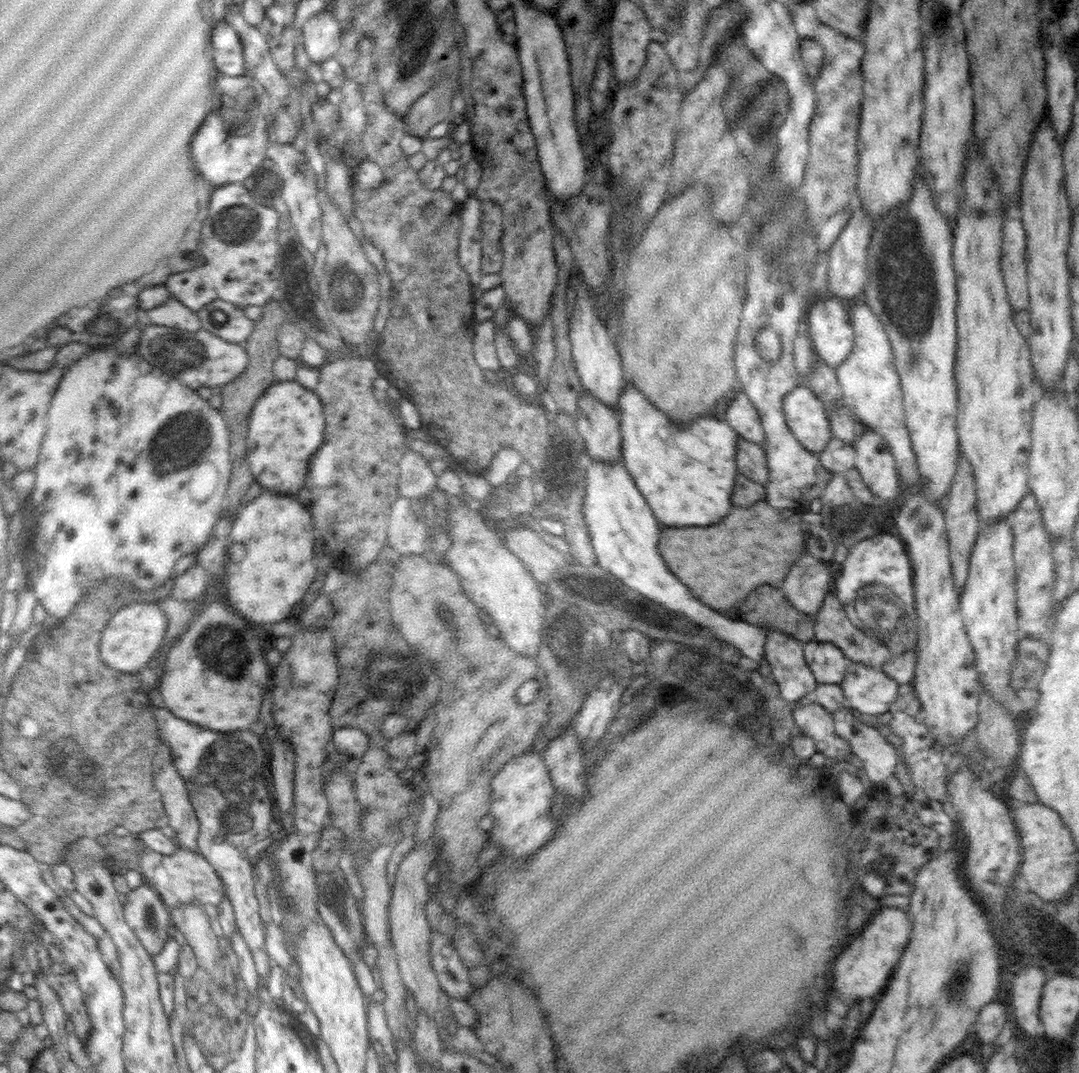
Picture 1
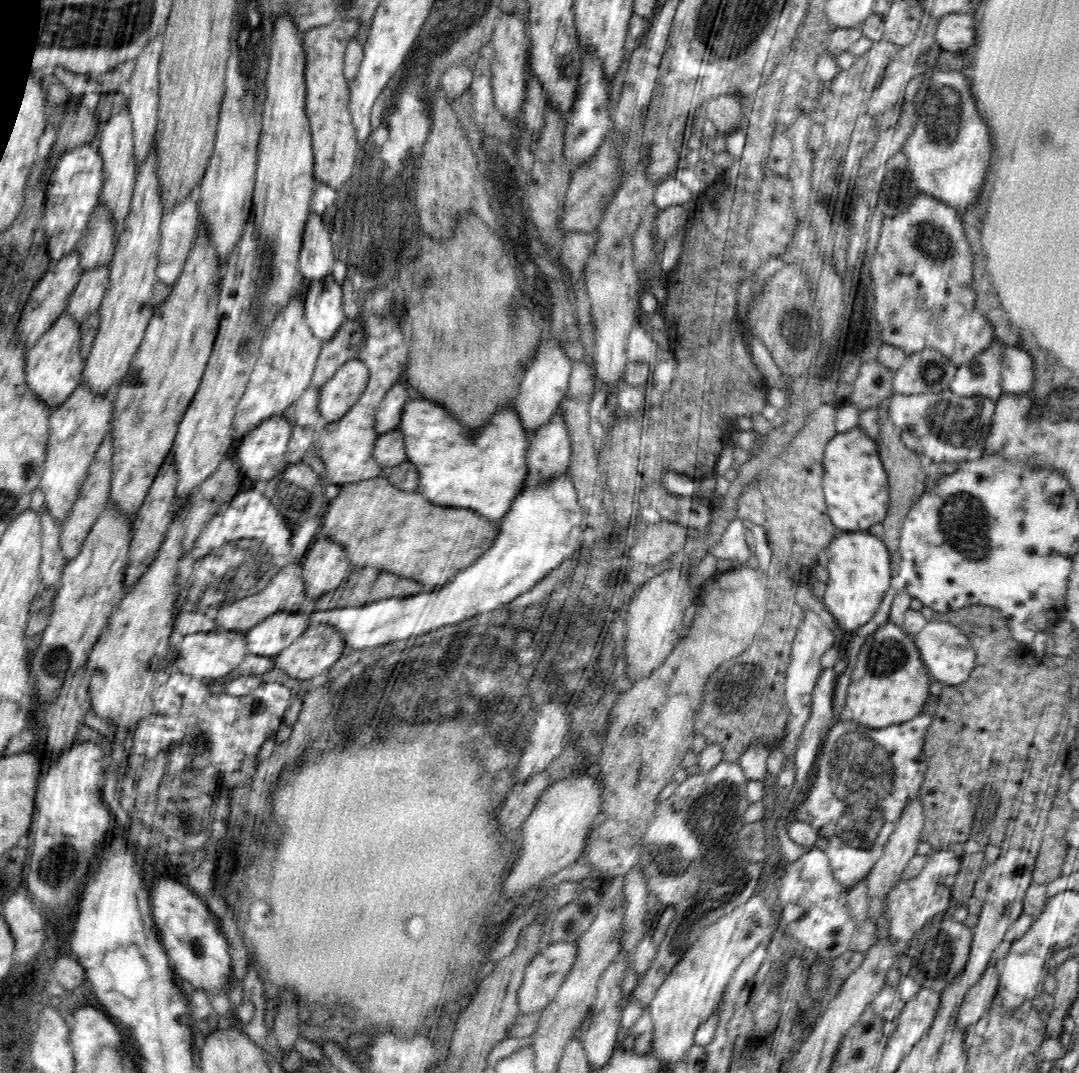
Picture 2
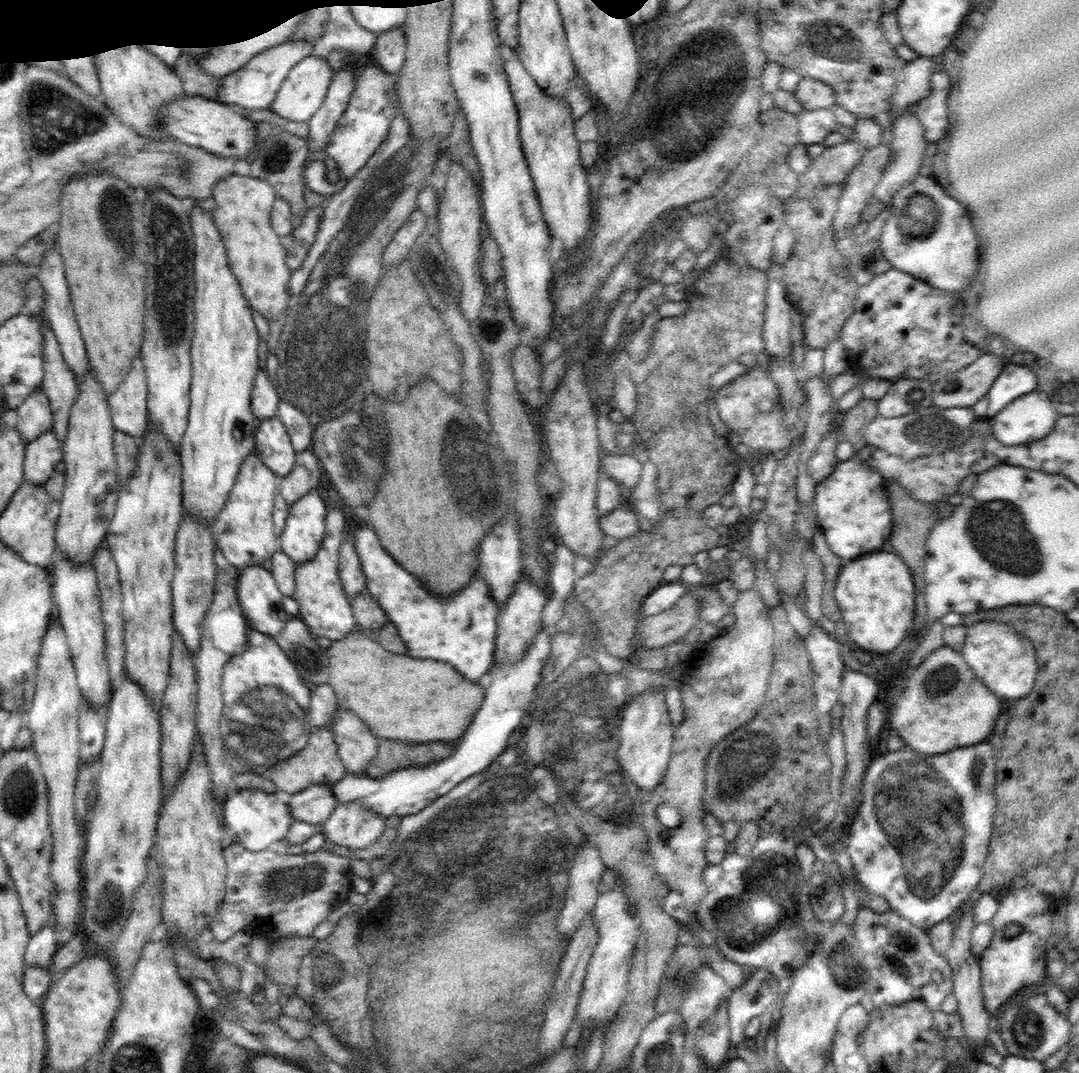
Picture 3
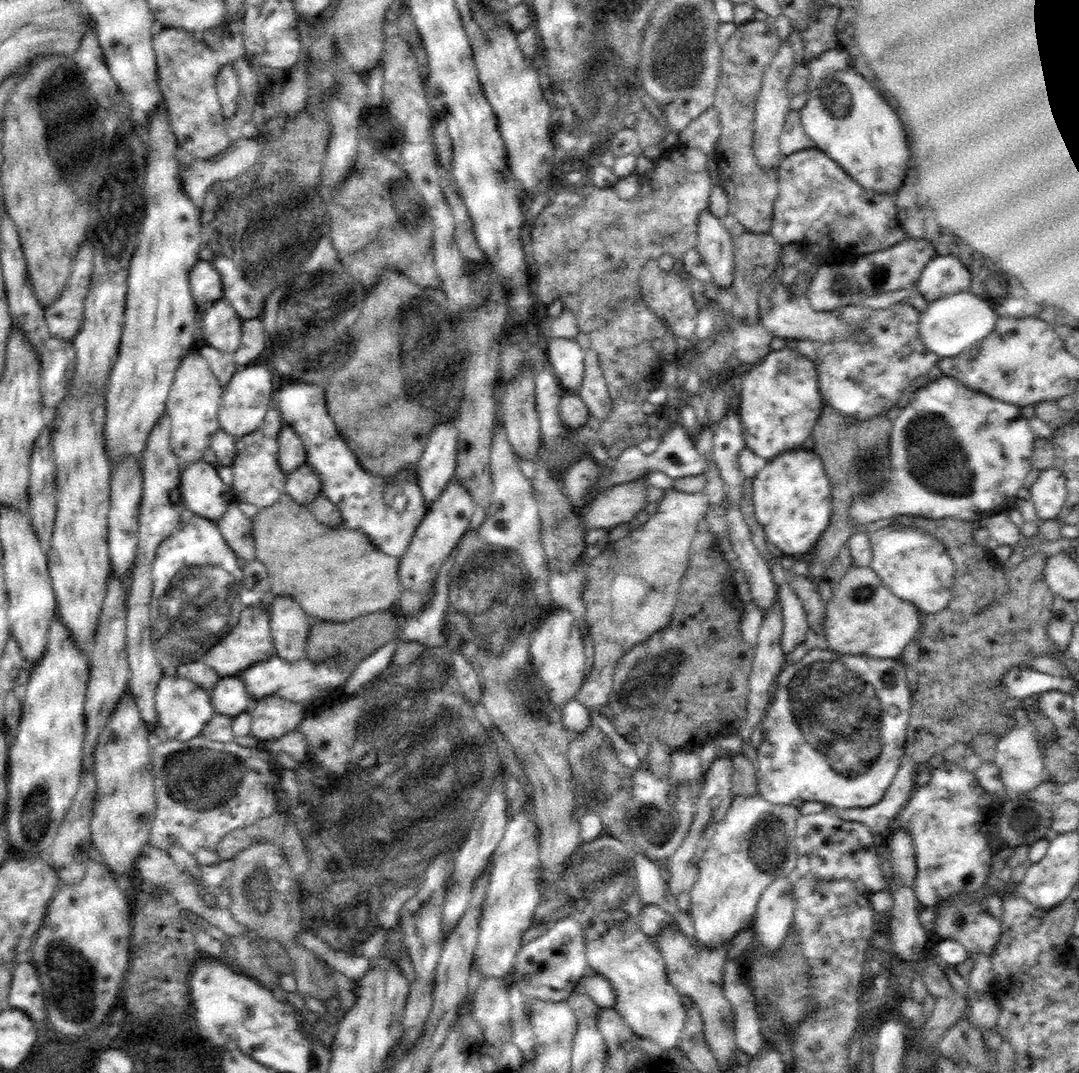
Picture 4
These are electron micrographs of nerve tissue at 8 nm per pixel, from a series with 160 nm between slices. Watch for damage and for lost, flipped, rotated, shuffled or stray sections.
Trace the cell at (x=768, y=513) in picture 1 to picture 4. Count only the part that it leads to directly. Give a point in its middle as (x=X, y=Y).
(x=340, y=575)

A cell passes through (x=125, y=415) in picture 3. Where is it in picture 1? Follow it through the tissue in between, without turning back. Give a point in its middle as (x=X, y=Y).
(x=1014, y=239)

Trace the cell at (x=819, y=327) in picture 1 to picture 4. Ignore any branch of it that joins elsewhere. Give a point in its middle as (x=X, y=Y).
(x=222, y=326)

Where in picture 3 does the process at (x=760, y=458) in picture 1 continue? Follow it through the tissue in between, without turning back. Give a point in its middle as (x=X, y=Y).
(x=368, y=613)

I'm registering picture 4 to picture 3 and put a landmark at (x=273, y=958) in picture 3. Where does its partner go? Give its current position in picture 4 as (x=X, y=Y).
(x=205, y=843)

